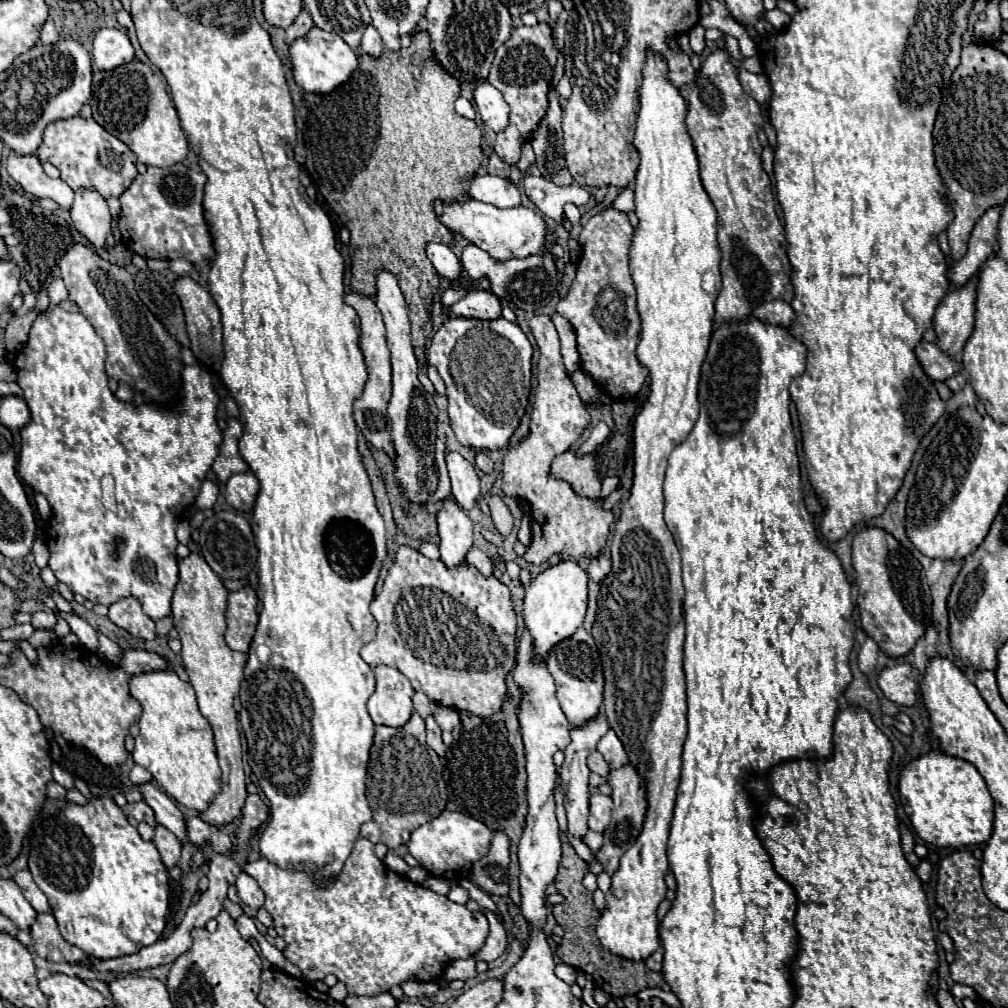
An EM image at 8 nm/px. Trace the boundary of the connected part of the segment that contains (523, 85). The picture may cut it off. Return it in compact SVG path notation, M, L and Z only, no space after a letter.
M537 23L535 27L525 27L525 25L515 27L511 39L505 41L495 53L495 61L487 81L501 91L507 105L511 107L511 115L509 115L509 127L497 133L493 149L499 155L499 159L507 165L515 165L519 161L521 145L533 137L535 127L547 113L549 107L547 93L549 93L549 83L553 79L555 63L557 63L557 47L551 35L551 27L547 23Z

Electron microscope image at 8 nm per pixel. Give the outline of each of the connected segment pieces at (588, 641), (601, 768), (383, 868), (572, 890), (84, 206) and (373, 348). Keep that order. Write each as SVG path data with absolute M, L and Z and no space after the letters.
M579 627L569 639L563 639L549 651L547 669L549 669L551 677L555 679L557 699L561 703L561 709L563 709L565 717L569 719L571 727L581 727L583 723L595 719L595 715L601 713L603 667L601 667L597 645L583 627Z
M595 751L595 753L591 753L589 755L589 759L587 759L587 765L589 765L589 769L593 771L593 773L599 773L601 777L609 777L609 763L603 759L603 755L599 755L599 751Z
M365 837L355 841L343 871L335 877L335 883L329 889L321 889L321 883L305 871L287 871L265 859L247 861L243 871L263 889L265 909L273 917L273 929L287 943L283 955L301 969L301 979L319 981L333 973L345 983L347 995L381 995L405 981L437 981L451 961L475 955L489 935L489 923L483 913L457 905L445 895L425 889L409 881L409 877L391 871L381 859L377 859L373 843Z
M559 831L559 837L561 837L561 845L563 845L563 859L561 859L561 865L559 865L559 873L555 877L555 887L557 887L557 893L563 895L563 903L559 905L553 905L553 917L557 919L557 923L563 927L565 935L563 935L563 941L561 945L557 947L557 957L575 967L577 971L583 971L583 973L591 973L593 979L597 981L599 987L603 987L607 993L615 995L615 997L625 997L625 995L635 995L639 991L637 983L641 985L641 991L643 989L649 989L649 987L659 987L659 989L665 989L669 991L669 985L663 981L663 975L661 973L653 973L651 969L645 967L645 962L633 962L625 961L625 959L619 959L607 951L603 951L597 935L595 935L595 921L599 919L599 911L597 907L593 905L593 893L587 891L583 887L583 875L589 871L589 863L583 861L573 845L569 843L567 835L563 831Z
M95 189L75 191L71 219L75 229L97 249L105 247L105 237L111 233L111 213L105 199Z
M347 293L345 303L351 305L361 319L361 351L365 355L365 363L367 363L367 371L369 371L369 379L365 383L363 395L355 401L355 409L353 409L355 423L373 447L383 449L393 459L395 451L393 451L393 443L391 443L391 421L387 415L387 403L391 397L391 363L389 363L383 317L381 317L381 311L377 309L377 305L373 303L371 297L365 297L359 293Z

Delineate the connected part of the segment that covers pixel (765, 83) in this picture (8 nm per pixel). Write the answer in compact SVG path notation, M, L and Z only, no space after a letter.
M739 69L739 81L741 81L745 93L751 95L757 103L761 103L761 105L769 103L773 91L771 91L771 85L769 85L769 79L765 73L755 75L755 73L749 73L745 69Z

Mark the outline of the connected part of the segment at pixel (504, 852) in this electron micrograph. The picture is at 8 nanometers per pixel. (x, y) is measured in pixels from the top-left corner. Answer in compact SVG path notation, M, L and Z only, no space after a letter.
M495 831L489 855L477 861L471 869L471 881L477 883L489 895L505 897L509 893L509 837Z

